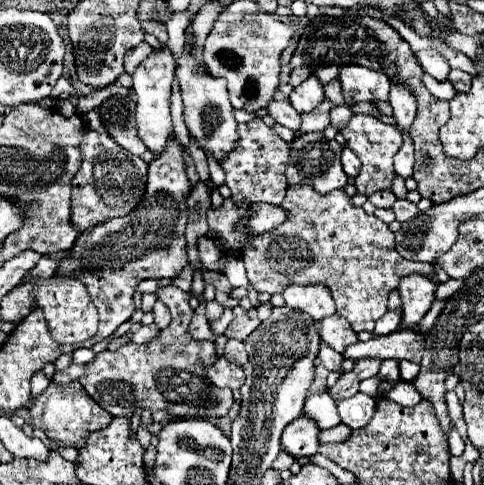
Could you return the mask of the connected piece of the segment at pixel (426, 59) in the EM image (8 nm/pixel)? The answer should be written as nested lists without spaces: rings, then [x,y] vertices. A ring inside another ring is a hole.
[[[420,50],[420,52],[416,52],[416,60],[422,66],[422,70],[428,72],[432,78],[436,78],[436,80],[446,80],[448,78],[450,66],[442,58],[442,54],[438,54],[436,50]]]

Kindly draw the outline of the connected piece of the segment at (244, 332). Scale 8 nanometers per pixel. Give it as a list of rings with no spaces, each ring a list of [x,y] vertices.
[[[246,314],[244,316],[236,316],[232,322],[230,322],[230,326],[226,328],[226,336],[228,338],[238,338],[238,340],[246,340],[248,338],[248,334],[256,328],[260,324],[260,320],[258,318],[248,318]]]

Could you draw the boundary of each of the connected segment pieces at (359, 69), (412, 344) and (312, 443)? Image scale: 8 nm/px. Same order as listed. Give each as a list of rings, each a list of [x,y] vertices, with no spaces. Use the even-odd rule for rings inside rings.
[[[348,64],[340,68],[338,80],[342,84],[342,92],[348,104],[356,102],[388,102],[390,78],[384,72],[376,72],[364,66]]]
[[[396,330],[388,336],[374,336],[368,342],[356,342],[344,350],[344,358],[358,362],[362,358],[394,358],[420,362],[424,338],[412,330]]]
[[[300,416],[282,432],[282,448],[292,456],[312,456],[318,452],[320,428],[314,420]]]

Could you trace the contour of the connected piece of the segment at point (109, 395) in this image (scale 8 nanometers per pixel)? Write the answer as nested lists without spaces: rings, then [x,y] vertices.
[[[162,286],[162,288],[156,290],[156,296],[158,296],[158,300],[162,300],[162,302],[172,310],[172,322],[170,322],[168,328],[160,330],[158,336],[156,336],[152,342],[142,344],[142,346],[138,346],[138,344],[134,344],[134,342],[128,342],[128,344],[120,346],[120,348],[114,350],[114,352],[112,352],[112,350],[102,350],[102,352],[96,354],[96,358],[94,358],[92,362],[88,362],[88,364],[84,364],[84,366],[72,364],[72,366],[68,366],[66,370],[56,372],[52,380],[58,382],[58,384],[66,384],[66,382],[78,380],[78,382],[84,386],[84,390],[86,390],[104,410],[108,410],[112,416],[122,416],[122,418],[128,418],[128,420],[134,416],[134,410],[136,410],[136,408],[152,410],[152,412],[164,410],[164,412],[170,412],[170,414],[178,416],[178,418],[210,418],[210,416],[222,418],[222,416],[226,416],[228,410],[230,410],[232,404],[234,404],[234,398],[228,394],[230,390],[228,390],[228,388],[218,388],[218,386],[214,386],[214,384],[210,384],[210,382],[198,382],[200,376],[204,376],[204,374],[200,374],[200,372],[194,370],[194,354],[208,354],[210,342],[208,342],[208,340],[198,342],[198,340],[194,340],[194,338],[190,338],[190,336],[186,334],[188,322],[190,322],[190,318],[192,318],[192,310],[190,310],[190,306],[188,306],[190,294],[188,294],[188,292],[182,292],[182,290],[176,288],[176,286]]]

